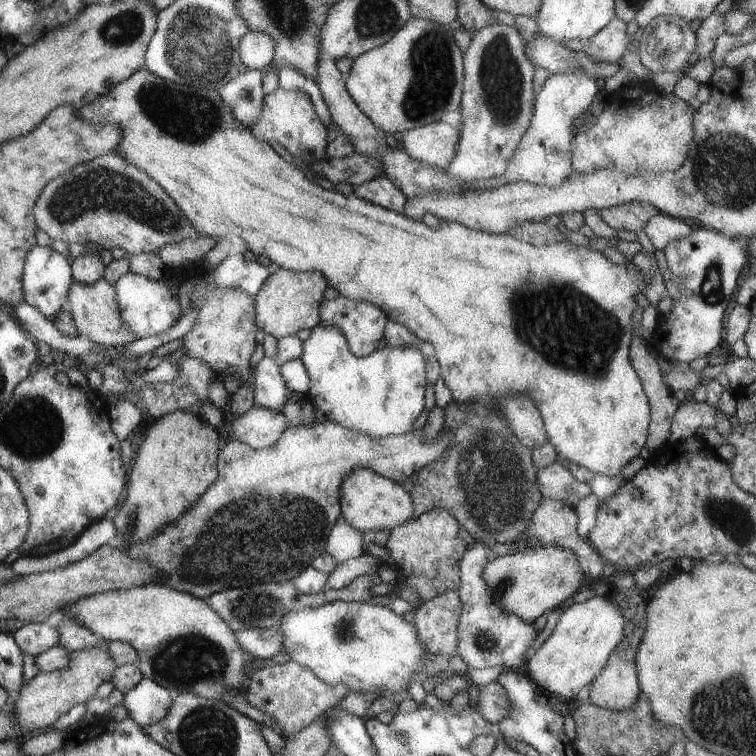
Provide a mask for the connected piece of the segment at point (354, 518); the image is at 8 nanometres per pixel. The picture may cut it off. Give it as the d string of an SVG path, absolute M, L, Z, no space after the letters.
M355 468L343 478L339 486L339 508L345 522L361 533L390 530L409 520L413 512L409 493L400 484L365 468Z

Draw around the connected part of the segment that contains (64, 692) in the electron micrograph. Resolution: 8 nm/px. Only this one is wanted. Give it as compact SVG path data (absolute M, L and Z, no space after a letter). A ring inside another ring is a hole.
M107 646L69 652L69 662L65 662L59 670L47 673L37 671L27 684L20 686L17 690L17 698L13 702L13 724L17 726L20 734L31 730L47 729L69 708L83 704L95 695L97 686L110 680L115 667L113 660L109 658Z

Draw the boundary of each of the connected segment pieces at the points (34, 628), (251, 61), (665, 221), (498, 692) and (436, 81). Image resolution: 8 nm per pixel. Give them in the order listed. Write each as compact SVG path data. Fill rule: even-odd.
M44 622L23 623L11 635L22 654L31 654L31 656L37 656L57 644L57 630Z
M247 31L239 38L237 46L242 67L260 71L270 67L274 46L265 32Z
M661 213L654 214L643 226L643 232L655 250L661 250L672 240L685 238L691 231L685 221Z
M496 681L485 684L485 686L476 686L477 702L475 710L481 715L481 718L489 724L497 724L503 720L509 712L509 702L505 696L505 690Z
M410 17L387 42L352 57L351 68L344 77L345 88L355 106L389 139L394 140L400 132L439 121L445 112L459 108L463 74L462 52L457 48L451 31L449 25Z

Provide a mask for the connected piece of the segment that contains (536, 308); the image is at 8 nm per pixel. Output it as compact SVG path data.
M137 68L131 76L127 76L125 80L110 87L109 92L97 96L87 106L83 106L77 112L77 118L81 118L87 124L117 124L121 130L121 138L119 138L117 148L111 152L123 158L127 164L135 166L137 170L145 172L151 180L155 180L159 188L169 195L199 237L209 236L219 241L219 238L227 234L237 234L241 236L241 240L247 242L248 255L251 257L256 258L264 254L265 258L269 258L270 262L274 262L279 267L294 271L321 272L328 286L337 290L339 296L377 306L387 320L402 324L415 336L415 339L431 344L434 359L440 368L440 378L451 393L451 401L467 406L475 404L477 395L489 395L492 399L496 399L509 394L511 388L517 394L525 392L523 396L528 396L533 406L537 408L547 441L554 445L559 459L565 458L570 463L587 468L594 475L617 475L619 470L627 462L633 460L639 454L639 450L644 447L649 424L649 407L641 382L629 364L628 350L631 334L634 331L631 327L631 314L635 306L643 303L645 284L649 278L641 270L637 270L630 261L624 265L613 264L601 252L575 245L568 240L549 242L545 246L531 246L527 242L513 238L507 232L488 233L467 228L456 222L445 222L445 220L438 220L435 228L429 228L423 221L411 220L401 213L381 208L356 196L343 196L339 192L323 189L316 183L309 182L295 165L285 162L271 149L269 143L257 140L248 128L245 128L241 122L237 122L229 106L223 104L223 100L219 98L215 90L179 86L143 68Z

